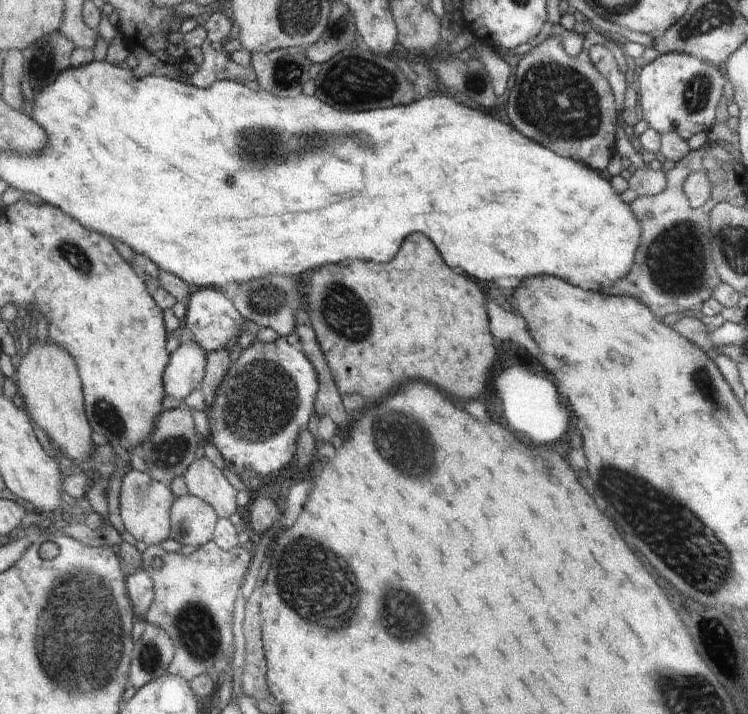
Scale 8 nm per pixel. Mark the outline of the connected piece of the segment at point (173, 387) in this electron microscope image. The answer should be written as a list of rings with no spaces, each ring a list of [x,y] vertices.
[[[180,342],[178,350],[172,352],[171,361],[168,362],[166,381],[164,390],[171,398],[186,400],[195,388],[203,384],[203,378],[207,370],[207,353],[194,342]]]

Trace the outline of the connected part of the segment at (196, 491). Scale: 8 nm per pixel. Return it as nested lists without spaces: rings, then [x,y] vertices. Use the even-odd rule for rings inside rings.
[[[199,453],[194,462],[188,466],[182,477],[189,494],[208,502],[216,511],[218,519],[228,519],[238,510],[237,490],[224,478],[220,469],[202,453]]]

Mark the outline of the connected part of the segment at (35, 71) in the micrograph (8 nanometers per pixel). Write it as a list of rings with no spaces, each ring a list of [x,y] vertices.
[[[58,30],[26,48],[25,71],[34,91],[55,81],[62,72],[72,68],[72,55],[76,47],[76,42]]]

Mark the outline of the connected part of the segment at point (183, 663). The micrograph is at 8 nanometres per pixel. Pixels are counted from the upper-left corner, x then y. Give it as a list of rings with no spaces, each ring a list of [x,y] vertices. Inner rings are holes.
[[[210,540],[202,548],[181,552],[170,552],[161,545],[152,545],[141,556],[143,569],[151,574],[155,586],[155,597],[145,622],[162,628],[174,645],[174,656],[167,672],[180,673],[188,680],[198,678],[212,666],[210,638],[214,638],[214,662],[232,646],[232,612],[250,564],[250,552],[242,546],[224,551]],[[156,558],[162,562],[160,568],[154,566]]]

